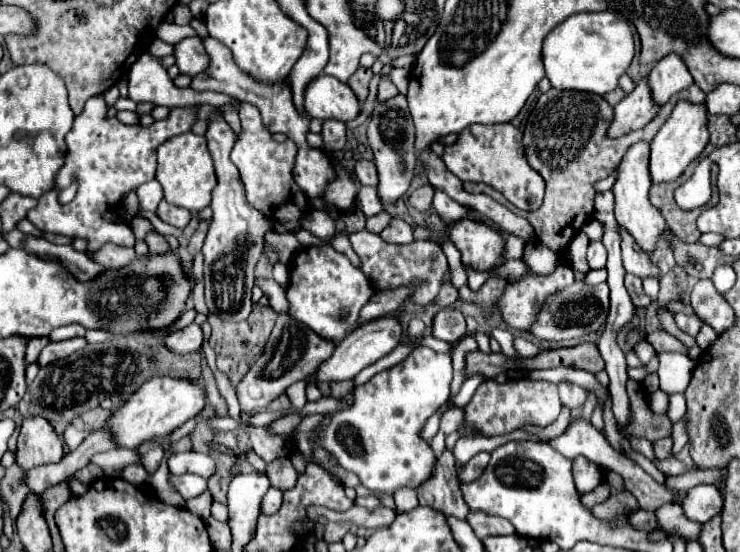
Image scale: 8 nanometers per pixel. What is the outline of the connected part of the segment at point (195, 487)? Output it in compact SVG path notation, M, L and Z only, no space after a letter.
M169 474L169 482L185 500L199 496L207 488L207 480L197 474Z

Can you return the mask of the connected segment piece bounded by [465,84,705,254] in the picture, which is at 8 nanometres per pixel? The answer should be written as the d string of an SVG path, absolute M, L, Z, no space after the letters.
M691 84L689 88L681 90L679 94L675 94L665 106L661 106L659 116L653 118L653 122L649 122L645 128L629 132L627 136L621 136L617 140L609 140L605 136L607 126L613 120L613 108L605 102L603 96L597 94L589 94L589 92L561 92L551 88L549 96L545 96L545 102L541 98L539 106L543 110L543 106L549 106L549 110L545 112L545 116L549 118L549 128L541 128L541 130L529 130L529 120L523 132L523 146L525 146L525 154L527 160L531 164L531 168L535 168L547 182L547 190L545 190L545 200L541 204L539 210L533 212L523 212L517 210L515 206L511 206L504 196L485 186L485 184L465 184L467 192L481 192L481 194L490 195L493 199L505 204L511 212L527 218L537 234L537 238L549 246L551 250L555 250L557 254L565 252L567 242L577 234L577 232L565 232L565 230L579 230L589 216L593 214L593 182L607 178L613 168L617 166L617 162L623 158L625 150L639 140L647 140L651 142L653 136L657 134L657 130L665 124L665 120L669 118L671 110L675 108L675 104L679 100L689 100L693 104L703 104L705 102L705 92L697 86Z

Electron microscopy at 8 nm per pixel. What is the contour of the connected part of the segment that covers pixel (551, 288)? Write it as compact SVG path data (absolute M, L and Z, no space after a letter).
M561 262L553 274L529 274L519 282L511 282L499 300L503 320L515 330L529 332L529 326L533 326L533 318L537 318L537 310L541 310L545 298L573 282L573 270L565 262Z

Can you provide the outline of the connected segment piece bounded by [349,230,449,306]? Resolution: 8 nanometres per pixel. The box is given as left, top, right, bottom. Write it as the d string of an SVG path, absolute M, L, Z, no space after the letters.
M369 230L353 232L349 240L361 260L361 270L365 272L365 276L369 278L369 284L375 290L395 290L395 288L411 286L413 282L417 282L409 300L417 306L427 306L435 302L445 282L445 274L449 272L447 258L443 250L439 248L439 244L431 240L413 240L409 244L389 244L379 234L373 234Z

